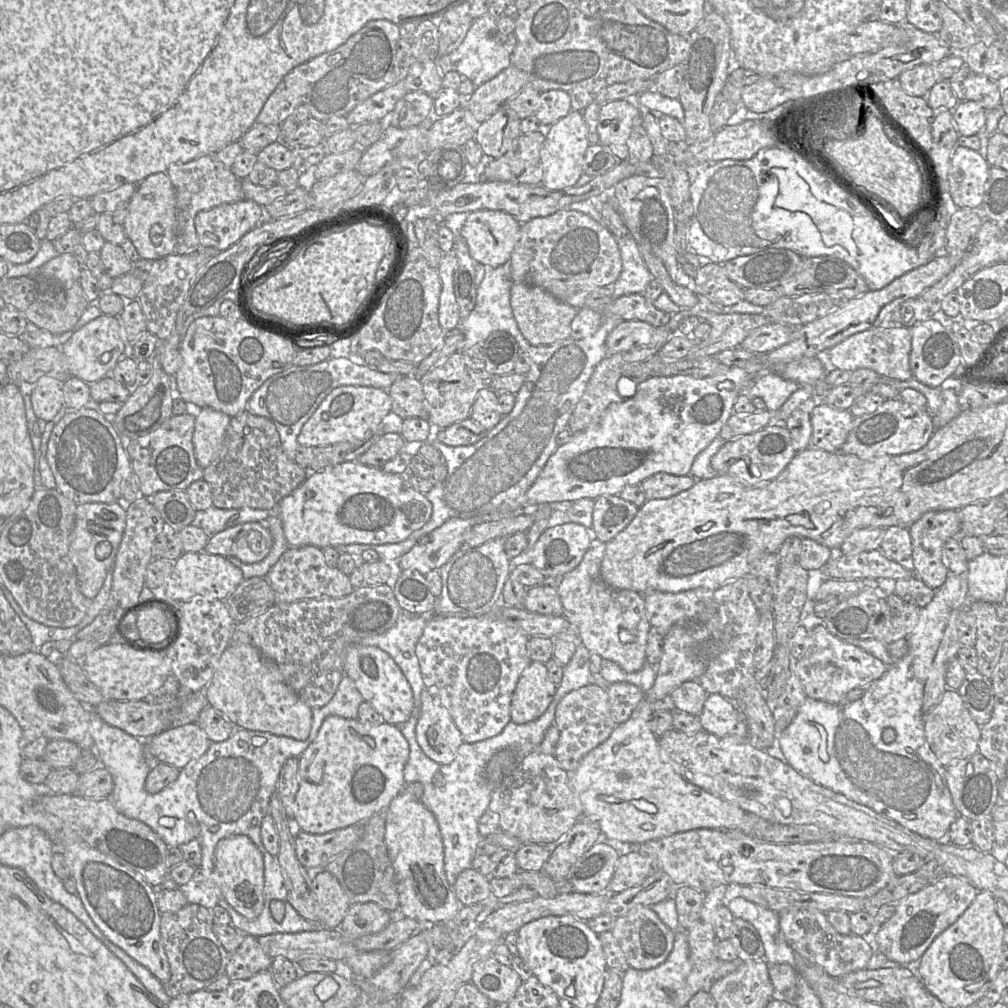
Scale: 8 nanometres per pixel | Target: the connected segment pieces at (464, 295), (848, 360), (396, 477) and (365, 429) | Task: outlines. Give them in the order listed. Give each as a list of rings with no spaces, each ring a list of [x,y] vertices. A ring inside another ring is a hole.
[[[462,237],[455,240],[451,251],[457,258],[457,266],[453,273],[453,288],[460,310],[460,322],[467,318],[476,305],[477,285],[475,283],[476,271],[473,258]]]
[[[873,327],[851,335],[828,350],[832,365],[836,369],[855,371],[871,369],[881,378],[906,381],[913,378],[910,368],[912,335],[908,327]]]
[[[356,460],[310,472],[305,481],[284,497],[274,510],[281,519],[289,547],[312,545],[323,549],[346,544],[401,542],[426,524],[432,515],[432,504],[423,493],[412,488],[403,475],[387,473],[382,468],[370,467]]]
[[[340,386],[321,402],[310,419],[303,425],[297,441],[299,445],[318,447],[340,442],[363,442],[376,432],[383,418],[392,409],[388,390],[369,386]]]

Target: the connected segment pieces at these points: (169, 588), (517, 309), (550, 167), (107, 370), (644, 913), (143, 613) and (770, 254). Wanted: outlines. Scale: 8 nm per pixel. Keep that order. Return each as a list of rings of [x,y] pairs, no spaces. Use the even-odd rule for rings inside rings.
[[[204,551],[184,552],[174,561],[173,570],[164,583],[165,598],[171,602],[188,600],[195,596],[223,600],[243,580],[241,569],[230,563],[226,557],[209,554]]]
[[[527,283],[512,284],[510,301],[521,333],[534,346],[549,345],[570,337],[572,320],[580,309],[561,302],[539,286]]]
[[[572,110],[565,117],[548,126],[546,139],[540,151],[543,169],[541,185],[552,191],[574,187],[583,174],[584,156],[589,146],[587,125],[580,111]]]
[[[102,314],[88,322],[61,346],[70,376],[79,378],[88,384],[109,376],[117,362],[124,356],[126,339],[122,323],[118,316]]]
[[[636,906],[624,916],[617,917],[611,930],[631,968],[647,970],[663,963],[673,948],[674,932],[649,906]]]
[[[159,606],[144,607],[132,613],[137,613],[136,627],[140,640],[136,641],[145,645],[162,645],[172,633],[172,620],[167,611]]]
[[[767,248],[720,263],[728,278],[743,289],[774,289],[795,274],[802,257],[784,248]]]

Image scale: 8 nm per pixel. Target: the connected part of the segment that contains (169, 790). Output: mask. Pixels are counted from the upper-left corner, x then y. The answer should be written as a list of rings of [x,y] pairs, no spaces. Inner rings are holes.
[[[343,675],[332,699],[323,707],[312,709],[312,725],[305,740],[278,736],[268,732],[236,729],[225,741],[212,742],[204,755],[179,770],[178,778],[156,794],[145,790],[145,780],[150,771],[142,741],[104,722],[93,710],[88,710],[90,734],[94,742],[95,755],[101,766],[112,776],[114,789],[109,800],[116,809],[128,818],[138,820],[154,830],[168,847],[178,848],[182,844],[197,839],[202,849],[202,862],[199,869],[202,881],[176,884],[167,878],[162,889],[178,889],[184,893],[188,903],[199,904],[207,909],[216,905],[224,908],[231,916],[237,930],[246,935],[261,937],[274,933],[299,933],[320,930],[314,922],[298,914],[287,899],[281,868],[276,857],[268,853],[260,836],[261,822],[269,813],[271,796],[276,792],[281,768],[289,758],[298,758],[316,738],[324,719],[330,715],[346,719],[357,719],[359,705],[364,701],[354,682]],[[188,812],[193,812],[196,824],[188,821]],[[235,835],[245,835],[259,849],[264,863],[264,907],[261,914],[249,920],[227,903],[219,886],[213,879],[214,853],[218,842]],[[274,900],[284,904],[285,915],[281,922],[273,919],[270,903]]]

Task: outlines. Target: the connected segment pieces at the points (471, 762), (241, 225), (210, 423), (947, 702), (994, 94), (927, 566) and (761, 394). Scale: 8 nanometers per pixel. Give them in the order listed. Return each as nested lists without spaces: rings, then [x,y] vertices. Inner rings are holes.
[[[583,644],[576,646],[572,658],[563,667],[562,680],[556,688],[551,703],[539,718],[524,724],[509,721],[494,737],[475,743],[463,742],[452,762],[448,764],[439,764],[430,759],[419,746],[416,739],[416,724],[421,709],[416,708],[416,699],[413,697],[414,707],[411,716],[406,722],[398,725],[409,744],[409,758],[404,768],[404,781],[406,784],[420,782],[423,785],[423,795],[420,801],[433,813],[438,823],[444,848],[444,869],[450,886],[455,884],[462,871],[471,868],[472,860],[477,855],[477,847],[483,839],[478,831],[478,822],[488,810],[491,794],[496,787],[496,783],[489,780],[486,772],[486,766],[492,756],[500,750],[511,749],[521,758],[536,750],[545,732],[554,722],[557,704],[568,692],[592,683],[604,689],[610,684],[590,671],[589,655],[589,650]],[[438,772],[443,776],[443,786],[434,784],[434,776]]]
[[[244,199],[199,212],[194,225],[201,248],[223,251],[264,219],[264,207]]]
[[[201,408],[195,416],[193,446],[198,464],[205,469],[220,453],[231,417],[211,409]]]
[[[947,688],[931,712],[924,714],[926,740],[944,767],[951,761],[959,761],[978,752],[980,728],[981,726],[971,717],[957,690]]]
[[[965,64],[948,80],[959,101],[973,100],[985,110],[1000,106],[1002,82],[973,72]]]
[[[958,510],[927,512],[909,527],[913,547],[909,565],[914,576],[934,590],[945,583],[949,574],[949,570],[943,562],[943,546],[948,539],[961,537],[960,529]]]
[[[766,371],[757,377],[748,390],[748,397],[761,398],[767,410],[776,412],[799,388],[800,385],[797,382],[784,379],[775,371]]]

